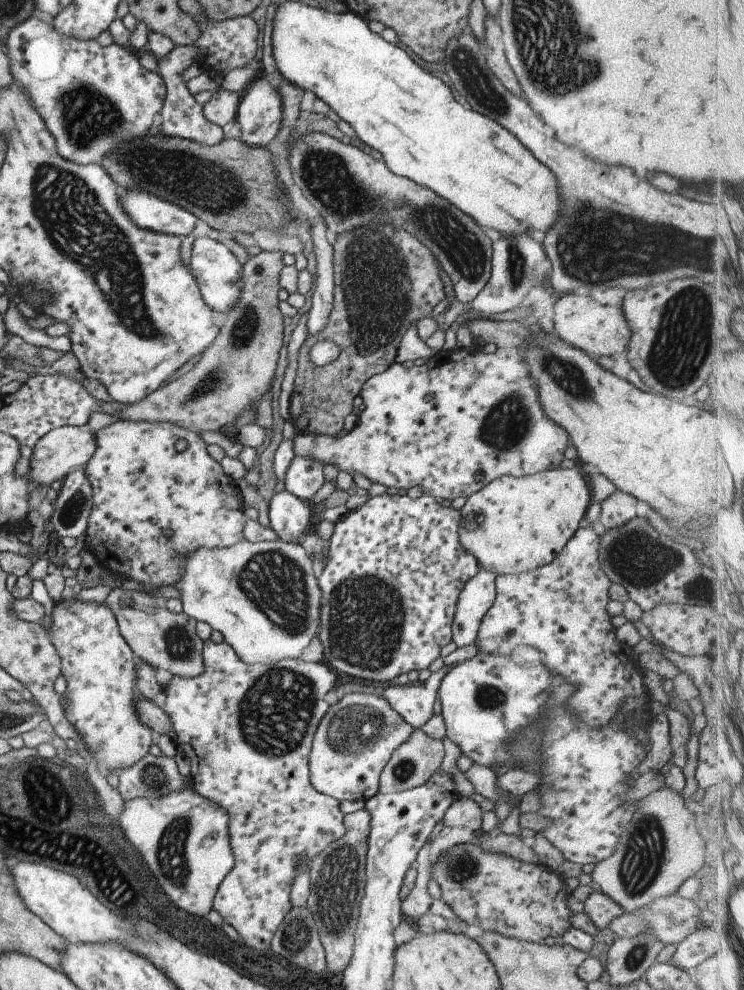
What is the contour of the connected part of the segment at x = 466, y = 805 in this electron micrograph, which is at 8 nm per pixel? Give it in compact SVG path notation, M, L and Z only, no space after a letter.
M458 796L445 812L442 825L469 828L476 835L481 833L482 814L474 800Z

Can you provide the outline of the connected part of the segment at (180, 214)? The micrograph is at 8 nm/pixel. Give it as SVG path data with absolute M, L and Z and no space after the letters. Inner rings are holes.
M136 188L123 192L120 195L122 208L136 226L172 236L192 234L199 218L184 207Z

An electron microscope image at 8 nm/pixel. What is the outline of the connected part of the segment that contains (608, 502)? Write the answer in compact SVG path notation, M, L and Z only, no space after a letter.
M614 490L606 500L600 502L601 515L599 516L605 530L620 528L622 524L630 522L636 517L636 506L638 500L621 490Z

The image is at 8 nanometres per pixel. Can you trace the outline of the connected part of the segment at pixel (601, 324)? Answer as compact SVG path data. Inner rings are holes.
M570 293L557 296L554 312L554 330L564 342L584 353L594 354L596 358L617 358L626 354L630 344L630 326L623 309L604 306L595 296Z

